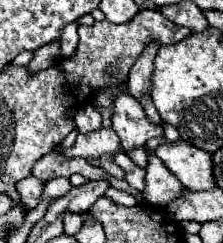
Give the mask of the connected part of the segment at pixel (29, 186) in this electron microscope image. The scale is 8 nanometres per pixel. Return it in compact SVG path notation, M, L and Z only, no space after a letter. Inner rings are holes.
M27 177L23 181L17 181L17 191L21 195L21 203L27 205L27 209L37 207L37 203L41 199L41 189L43 189L43 183L37 181L35 177Z

